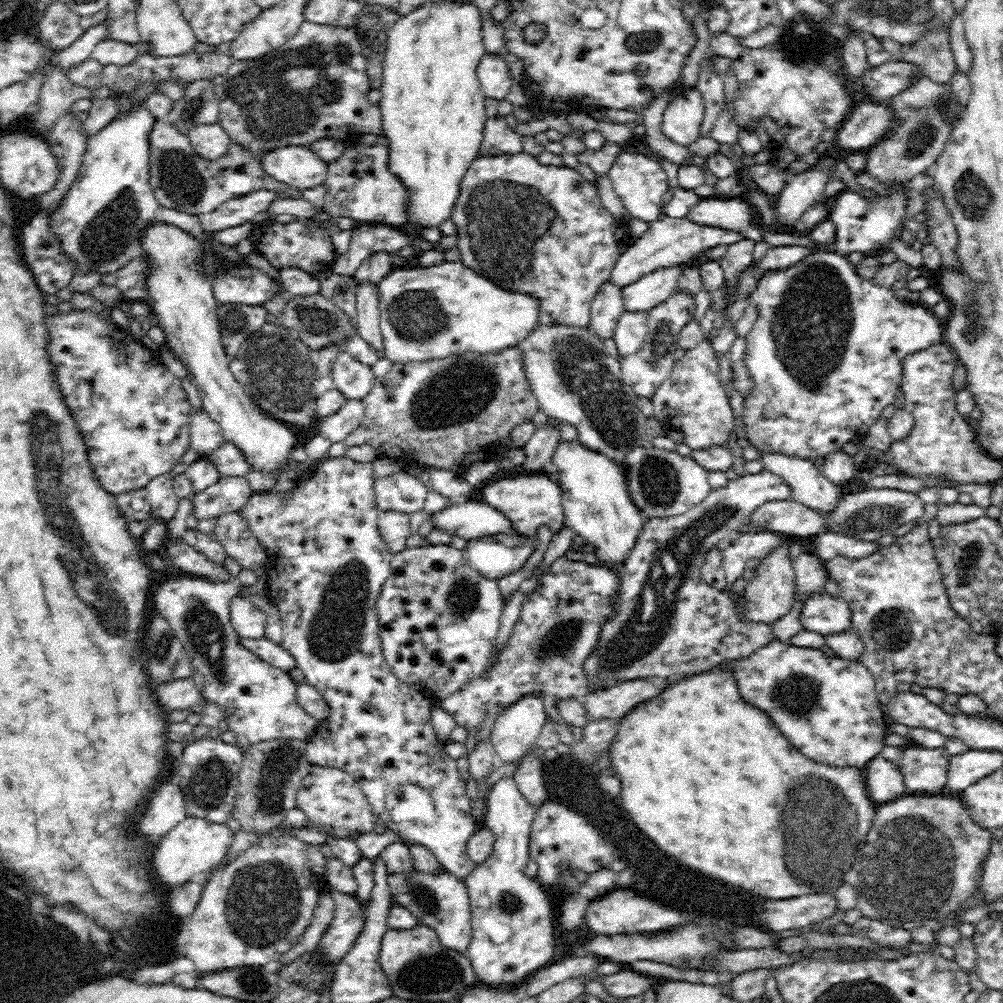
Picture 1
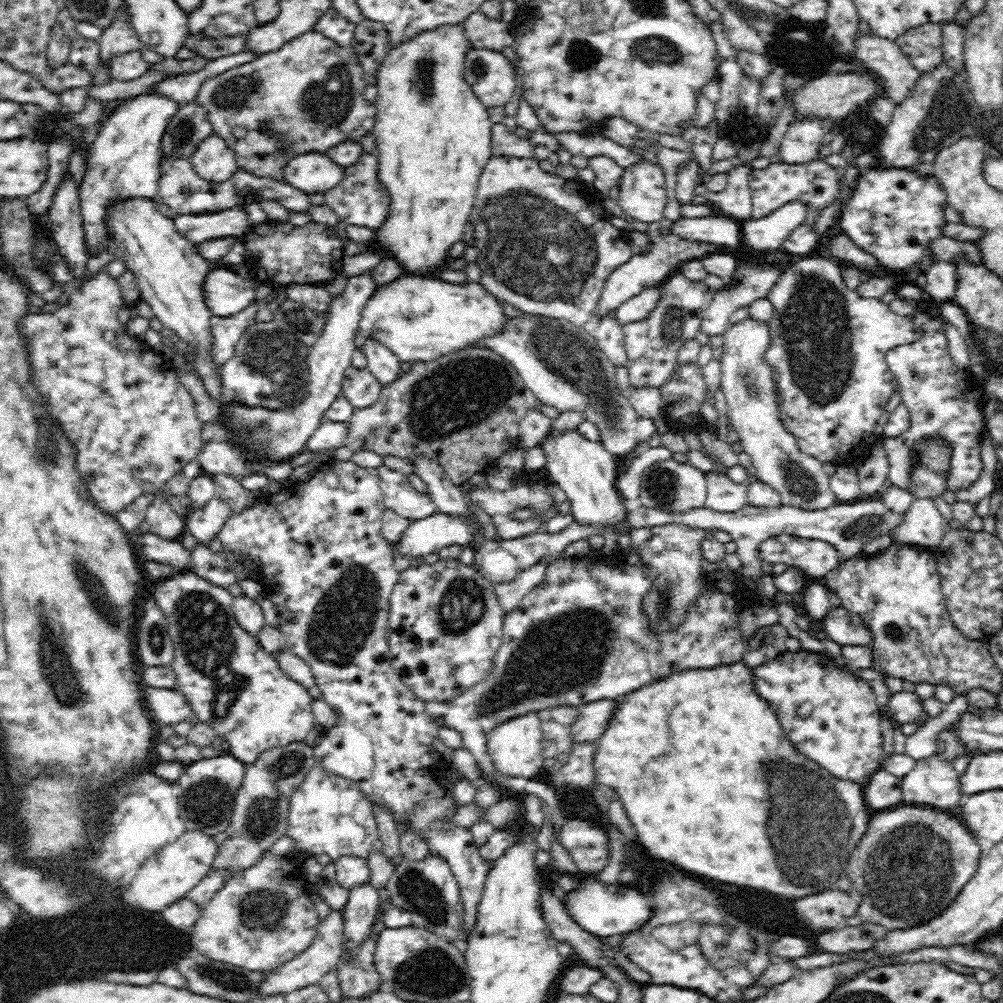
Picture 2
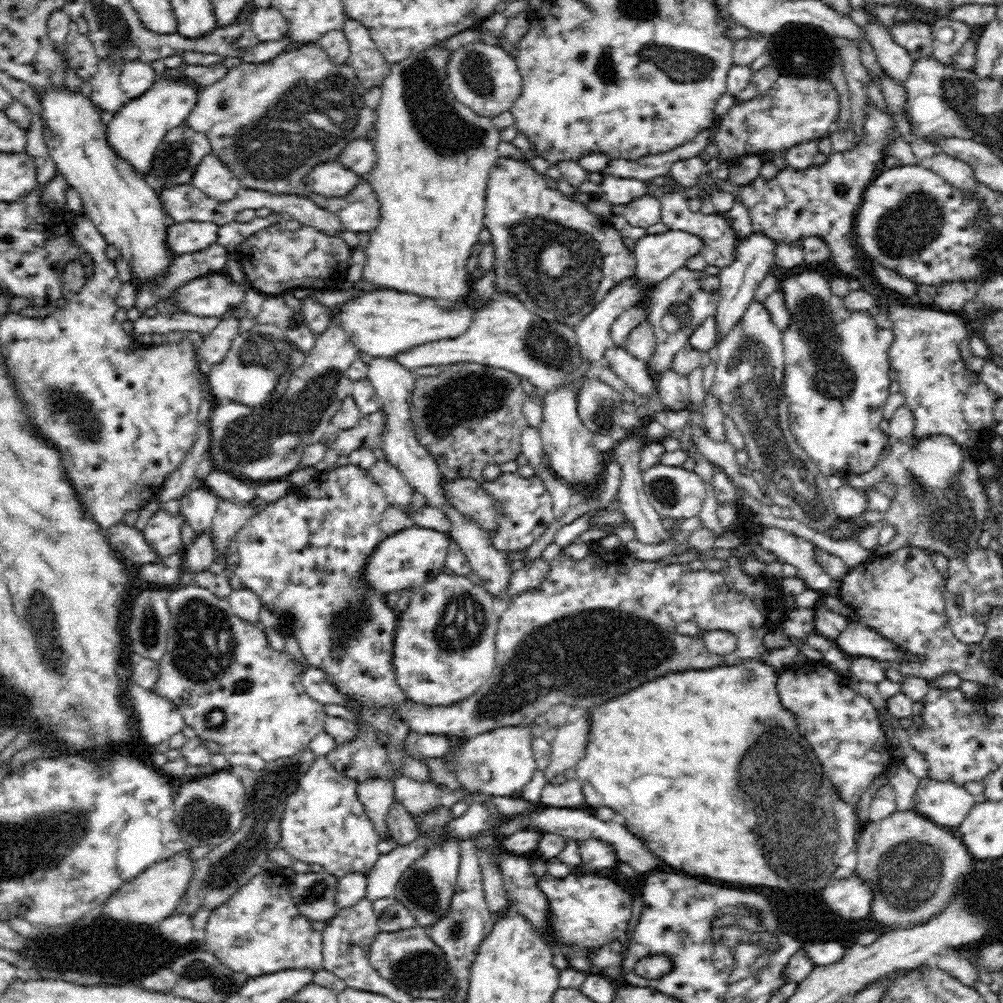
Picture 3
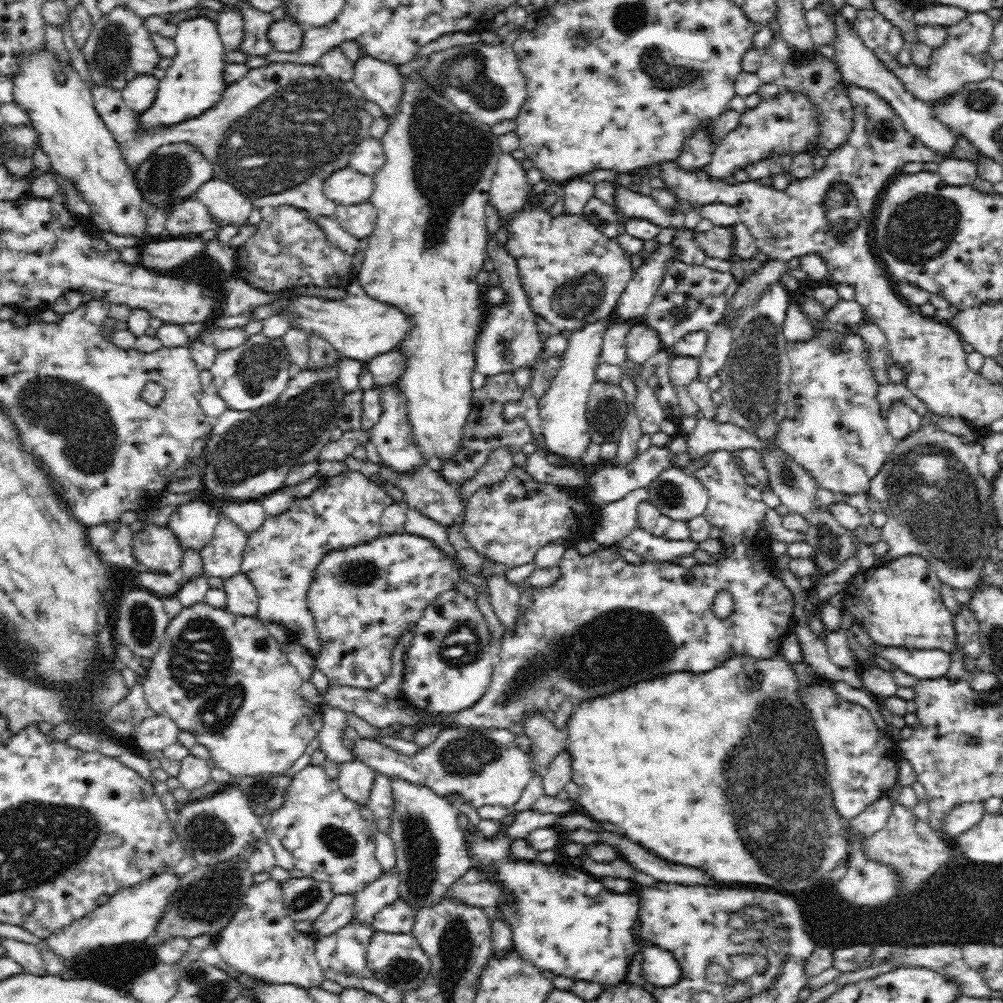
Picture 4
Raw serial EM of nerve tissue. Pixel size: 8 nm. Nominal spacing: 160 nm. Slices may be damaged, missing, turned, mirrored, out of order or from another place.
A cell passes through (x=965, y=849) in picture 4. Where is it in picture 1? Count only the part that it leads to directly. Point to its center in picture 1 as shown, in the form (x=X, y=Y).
(x=996, y=800)

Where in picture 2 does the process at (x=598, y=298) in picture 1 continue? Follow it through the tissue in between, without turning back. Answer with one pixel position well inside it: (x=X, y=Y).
(x=609, y=338)

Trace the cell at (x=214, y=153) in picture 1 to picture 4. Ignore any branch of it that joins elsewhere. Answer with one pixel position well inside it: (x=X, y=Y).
(x=229, y=204)

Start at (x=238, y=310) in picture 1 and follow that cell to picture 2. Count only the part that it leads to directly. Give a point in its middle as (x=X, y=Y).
(x=227, y=331)

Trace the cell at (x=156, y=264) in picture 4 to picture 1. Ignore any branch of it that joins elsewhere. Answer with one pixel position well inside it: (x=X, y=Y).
(x=236, y=212)

